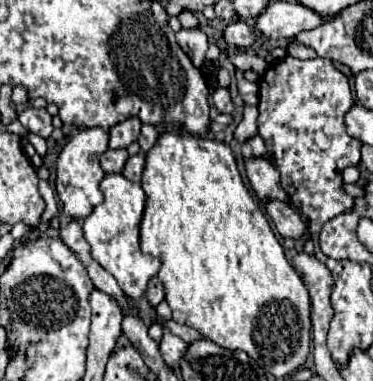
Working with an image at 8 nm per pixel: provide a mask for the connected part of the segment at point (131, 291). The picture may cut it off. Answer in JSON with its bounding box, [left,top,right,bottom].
[83,174,161,300]

